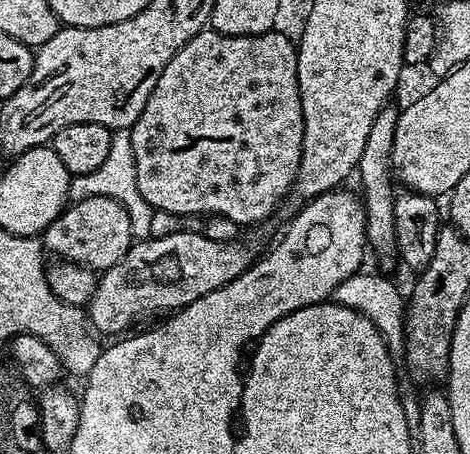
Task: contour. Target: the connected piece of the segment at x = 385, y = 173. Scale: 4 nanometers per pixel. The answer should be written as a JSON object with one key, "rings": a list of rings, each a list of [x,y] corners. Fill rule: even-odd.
{"rings":[[[387,105],[380,109],[376,121],[372,121],[372,129],[368,133],[368,142],[364,145],[364,153],[360,153],[360,161],[356,179],[362,182],[360,198],[366,208],[366,246],[371,256],[378,258],[383,272],[390,273],[399,262],[396,245],[396,213],[394,212],[395,184],[392,182],[392,141],[396,141],[396,121],[399,108]]]}

